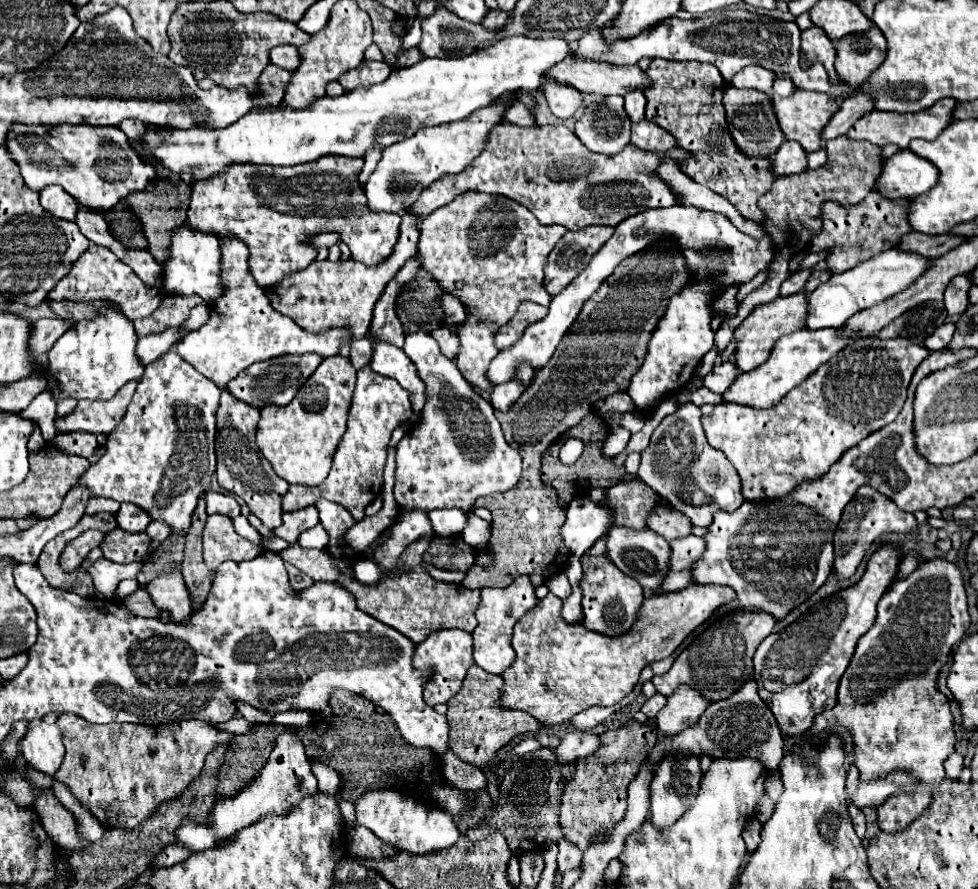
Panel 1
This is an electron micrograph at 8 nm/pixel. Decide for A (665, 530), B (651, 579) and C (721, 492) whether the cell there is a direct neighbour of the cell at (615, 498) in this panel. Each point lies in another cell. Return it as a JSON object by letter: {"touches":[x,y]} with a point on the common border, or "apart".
{"A":{"touches":[649,512]},"B":{"touches":[630,526]},"C":{"touches":[650,488]}}

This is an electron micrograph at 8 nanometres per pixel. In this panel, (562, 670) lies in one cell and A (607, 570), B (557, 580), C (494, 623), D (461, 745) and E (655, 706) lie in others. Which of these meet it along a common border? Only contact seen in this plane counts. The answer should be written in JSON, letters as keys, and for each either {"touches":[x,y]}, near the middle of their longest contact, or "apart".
{"A":{"touches":[620,633]},"B":{"touches":[556,595]},"C":{"touches":[512,637]},"D":{"touches":[516,709]},"E":"apart"}

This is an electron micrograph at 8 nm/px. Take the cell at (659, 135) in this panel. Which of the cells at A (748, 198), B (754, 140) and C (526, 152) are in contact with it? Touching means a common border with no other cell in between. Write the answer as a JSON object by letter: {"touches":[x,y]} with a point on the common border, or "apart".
{"A":{"touches":[664,128]},"B":"apart","C":{"touches":[645,148]}}

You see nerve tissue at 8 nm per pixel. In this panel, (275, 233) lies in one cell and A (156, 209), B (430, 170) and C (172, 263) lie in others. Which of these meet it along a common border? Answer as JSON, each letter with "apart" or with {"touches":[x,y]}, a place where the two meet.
{"A":{"touches":[189,203]},"B":{"touches":[377,211]},"C":{"touches":[201,232]}}

